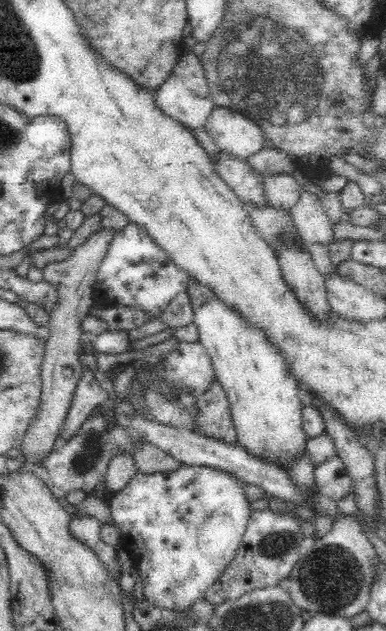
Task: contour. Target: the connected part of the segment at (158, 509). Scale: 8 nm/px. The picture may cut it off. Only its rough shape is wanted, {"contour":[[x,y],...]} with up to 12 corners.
{"contour":[[211,466],[111,496],[143,594],[179,613],[235,558],[252,511]]}

